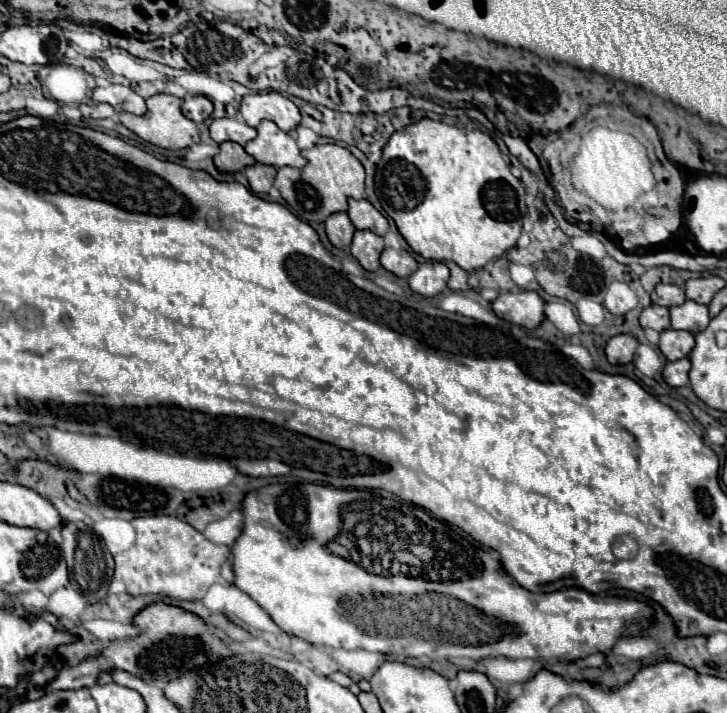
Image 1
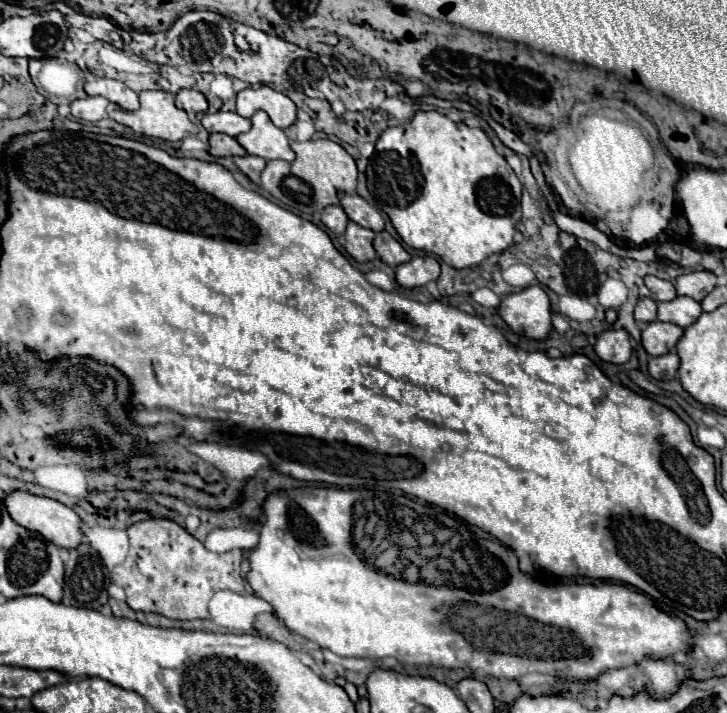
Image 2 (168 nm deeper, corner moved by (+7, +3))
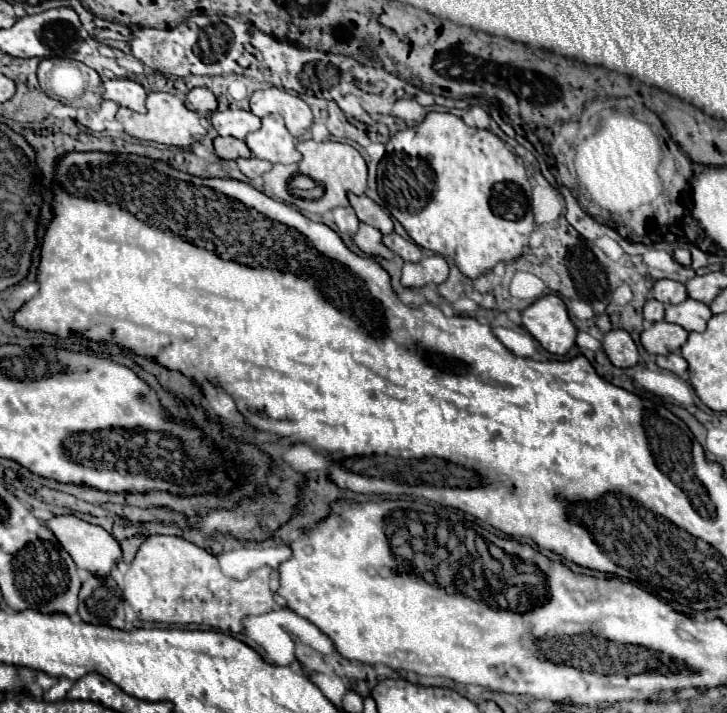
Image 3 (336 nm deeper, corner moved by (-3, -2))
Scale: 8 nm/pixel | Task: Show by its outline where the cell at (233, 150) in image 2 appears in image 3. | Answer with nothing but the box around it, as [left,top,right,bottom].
[214,137,250,159]

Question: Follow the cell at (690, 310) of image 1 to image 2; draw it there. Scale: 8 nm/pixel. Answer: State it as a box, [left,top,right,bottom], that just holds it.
[658,296,700,328]

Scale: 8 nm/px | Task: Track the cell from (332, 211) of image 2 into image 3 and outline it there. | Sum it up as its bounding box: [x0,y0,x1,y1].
[332,207,360,235]

